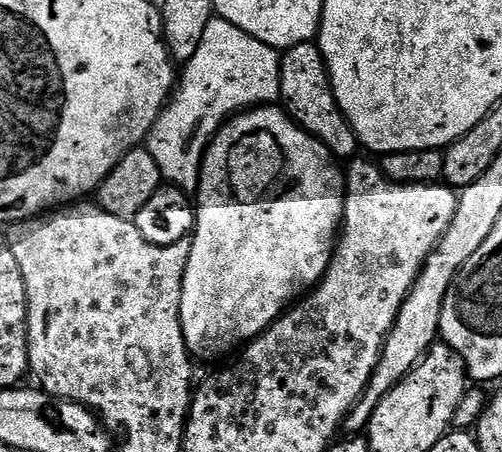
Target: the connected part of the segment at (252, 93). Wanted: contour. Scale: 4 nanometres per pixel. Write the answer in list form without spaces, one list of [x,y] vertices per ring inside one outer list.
[[[212,17],[205,25],[205,37],[201,37],[197,53],[182,68],[171,98],[145,140],[145,149],[157,161],[170,186],[198,192],[203,154],[224,123],[244,109],[280,102],[280,58],[274,47],[249,37],[245,29],[237,29],[229,21]]]

